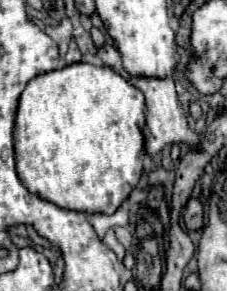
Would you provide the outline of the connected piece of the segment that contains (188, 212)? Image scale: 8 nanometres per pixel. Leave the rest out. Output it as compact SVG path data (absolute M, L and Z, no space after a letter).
M190 199L182 211L182 219L186 223L186 227L192 229L200 229L204 225L204 211L198 199Z

